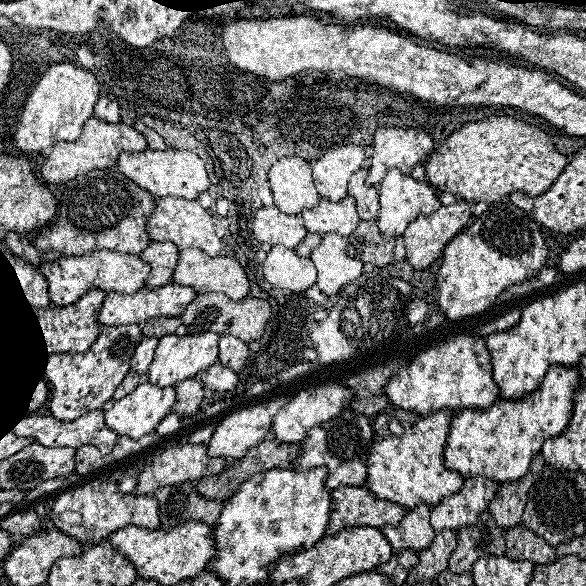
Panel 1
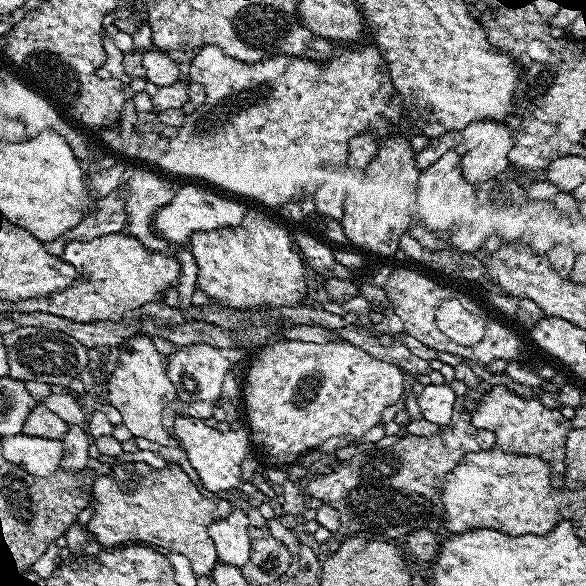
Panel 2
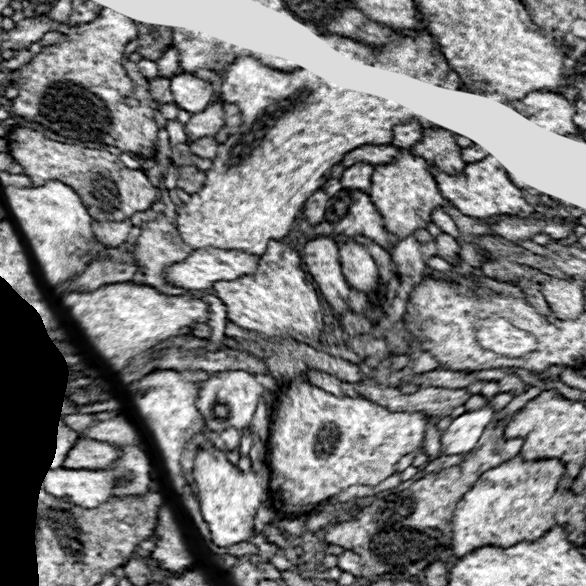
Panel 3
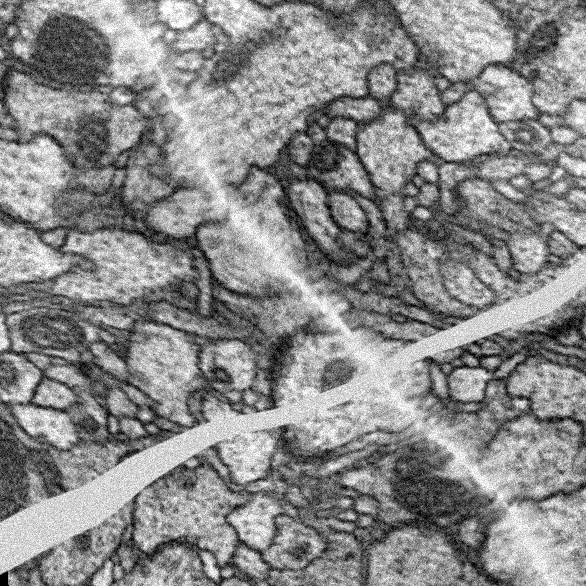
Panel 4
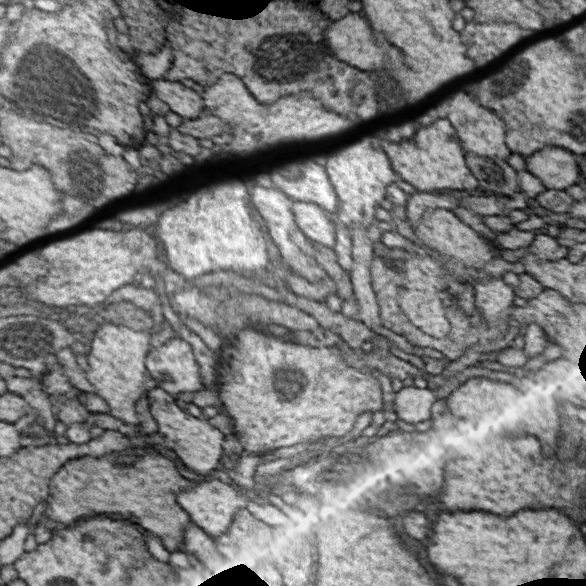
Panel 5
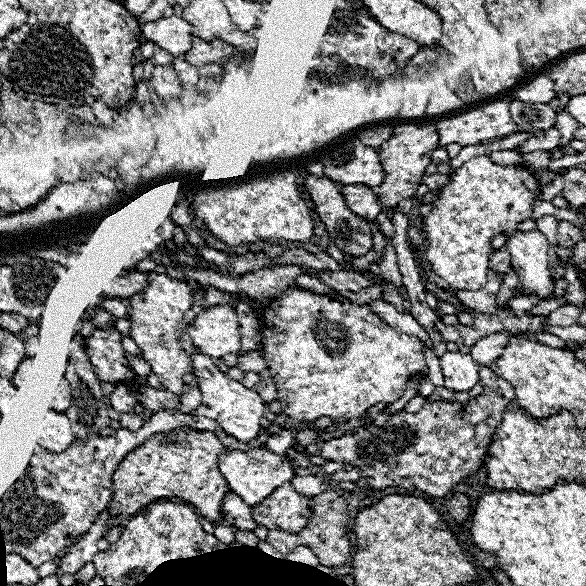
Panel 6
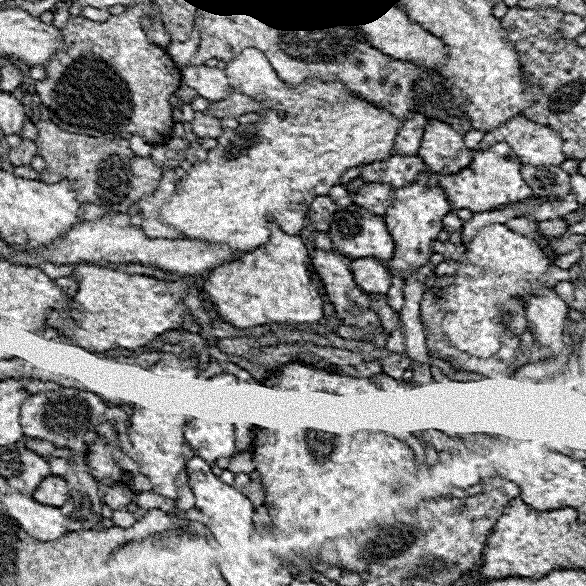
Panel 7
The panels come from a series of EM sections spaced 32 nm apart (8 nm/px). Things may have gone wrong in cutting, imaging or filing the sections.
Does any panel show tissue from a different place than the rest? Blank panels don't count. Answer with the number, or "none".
1

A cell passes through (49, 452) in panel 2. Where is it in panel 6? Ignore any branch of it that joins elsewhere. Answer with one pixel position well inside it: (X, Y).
(53, 431)

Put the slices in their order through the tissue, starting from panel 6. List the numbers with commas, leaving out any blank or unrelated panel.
6, 7, 5, 4, 3, 2

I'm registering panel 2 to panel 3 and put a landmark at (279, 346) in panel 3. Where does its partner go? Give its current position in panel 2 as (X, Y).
(248, 314)

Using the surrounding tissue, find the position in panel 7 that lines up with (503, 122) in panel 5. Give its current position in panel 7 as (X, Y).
(560, 134)

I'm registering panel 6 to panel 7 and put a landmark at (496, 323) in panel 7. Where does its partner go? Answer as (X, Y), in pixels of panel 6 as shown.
(480, 256)

